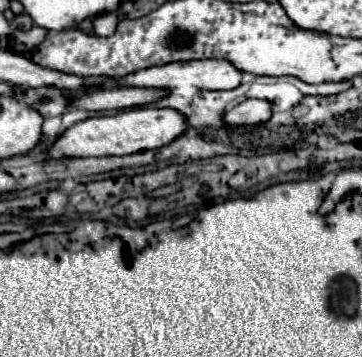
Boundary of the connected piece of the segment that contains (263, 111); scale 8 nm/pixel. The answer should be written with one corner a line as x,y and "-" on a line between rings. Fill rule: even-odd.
245,100
223,116
229,126
253,126
271,118
271,104
267,100

